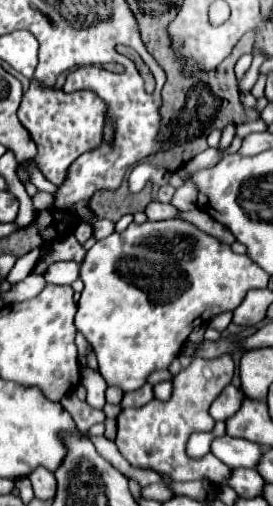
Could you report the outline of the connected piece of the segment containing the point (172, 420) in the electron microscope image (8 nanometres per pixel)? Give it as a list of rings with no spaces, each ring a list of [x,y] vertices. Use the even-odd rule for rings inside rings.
[[[230,354],[214,358],[214,362],[194,360],[186,370],[174,376],[174,392],[168,402],[152,400],[142,408],[126,408],[118,416],[118,436],[116,446],[132,466],[152,468],[156,472],[166,472],[176,482],[202,480],[208,478],[218,486],[226,486],[230,468],[224,466],[214,454],[206,454],[200,460],[186,456],[186,442],[192,432],[212,432],[214,418],[208,414],[210,404],[220,396],[224,386],[230,384],[234,374],[234,362]]]

